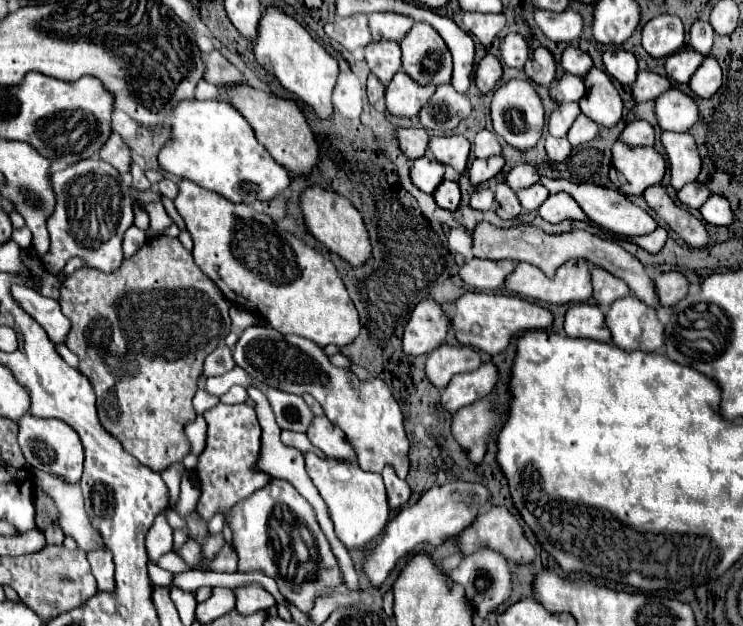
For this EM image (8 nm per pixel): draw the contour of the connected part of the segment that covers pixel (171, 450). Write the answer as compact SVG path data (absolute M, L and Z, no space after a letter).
M155 237L155 239L147 239L145 247L141 247L141 251L137 251L137 255L133 255L133 259L125 259L123 265L119 267L119 271L113 271L113 275L101 275L101 271L93 271L89 267L81 267L77 269L73 275L69 275L63 283L61 283L61 297L59 297L59 305L61 311L65 313L65 317L71 323L71 329L67 333L65 345L79 357L79 373L85 375L89 379L89 383L93 385L93 391L97 395L97 415L99 421L103 425L103 429L113 435L127 453L131 453L141 465L153 469L153 471L165 471L167 467L181 463L183 457L187 453L191 453L189 449L189 439L185 435L185 425L193 421L195 411L191 405L191 399L197 393L197 379L203 373L203 361L205 357L223 343L223 339L229 335L231 331L231 319L229 319L229 307L231 303L225 299L225 295L221 295L221 291L217 291L217 287L213 287L213 281L205 279L205 275L201 275L201 269L193 263L191 251L187 251L177 239L173 237Z

